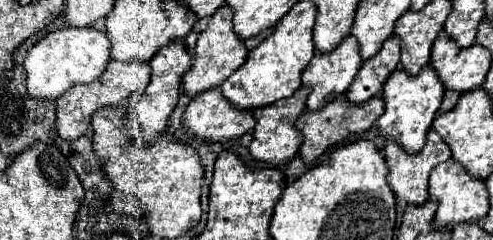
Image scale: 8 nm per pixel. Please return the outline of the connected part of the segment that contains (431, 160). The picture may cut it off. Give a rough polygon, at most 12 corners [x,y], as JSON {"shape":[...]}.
{"shape":[[435,134],[419,154],[385,144],[387,182],[397,200],[419,206],[431,170],[451,158]]}

